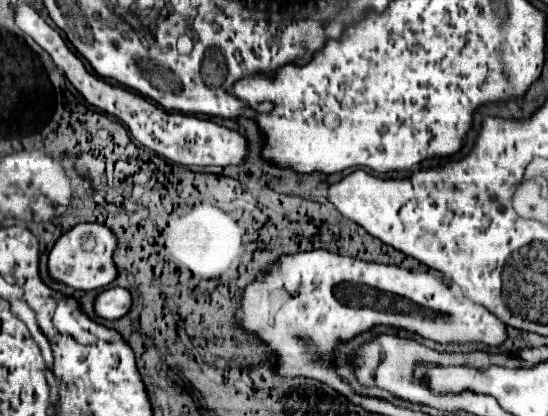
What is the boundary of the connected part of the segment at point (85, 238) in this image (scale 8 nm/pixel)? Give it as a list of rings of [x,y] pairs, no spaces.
[[[85,222],[73,226],[65,232],[53,246],[49,254],[51,278],[75,288],[75,290],[97,290],[105,288],[117,278],[117,266],[113,262],[113,252],[117,248],[117,236],[109,226],[97,222]]]

